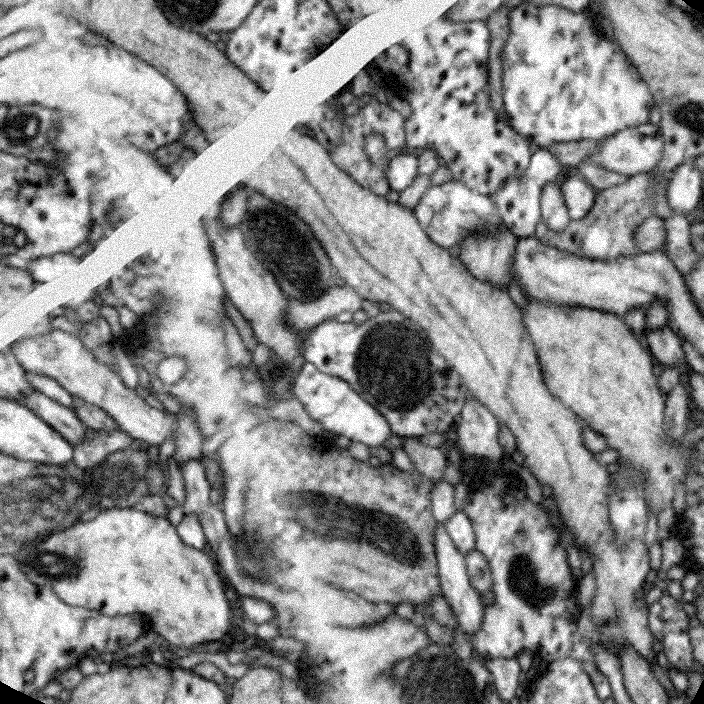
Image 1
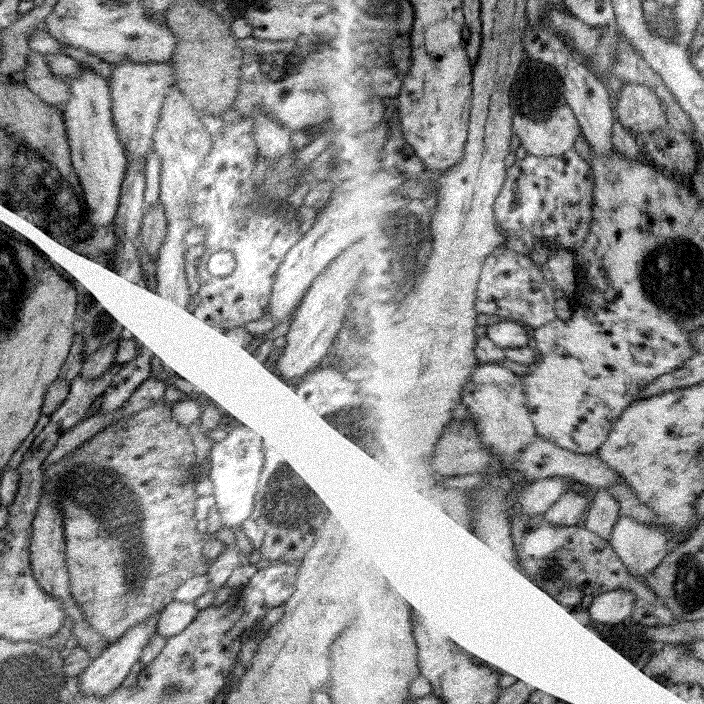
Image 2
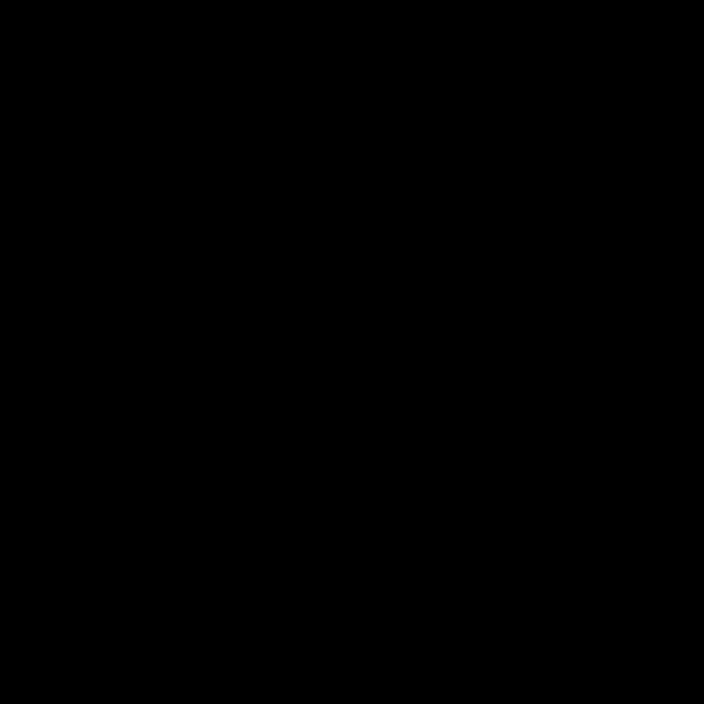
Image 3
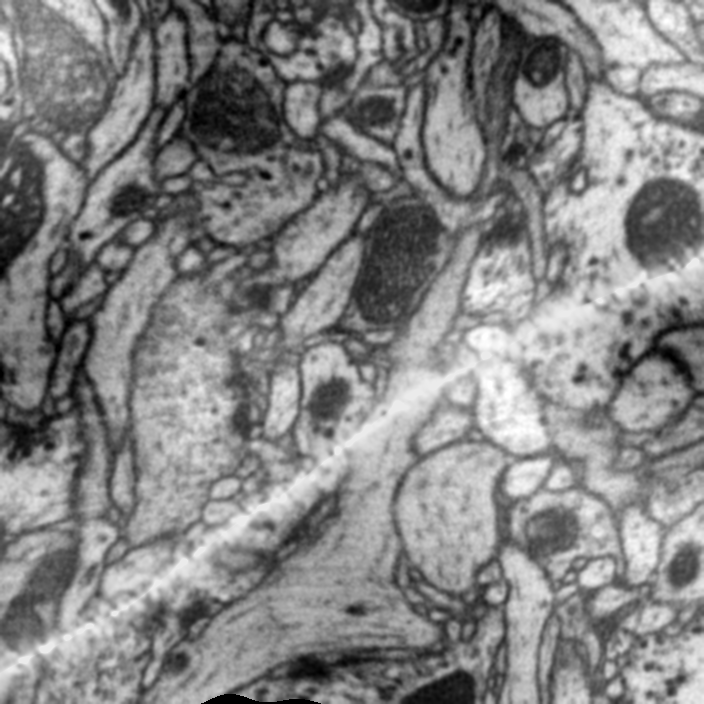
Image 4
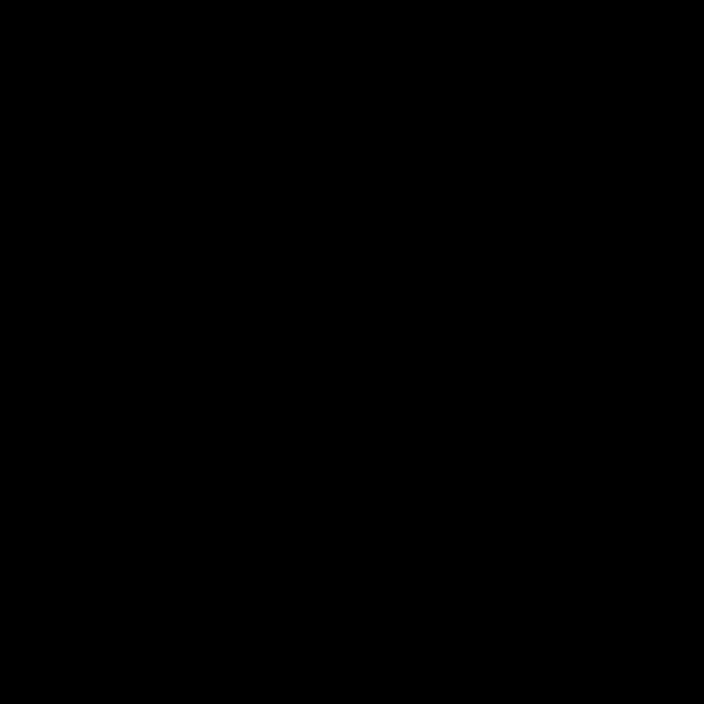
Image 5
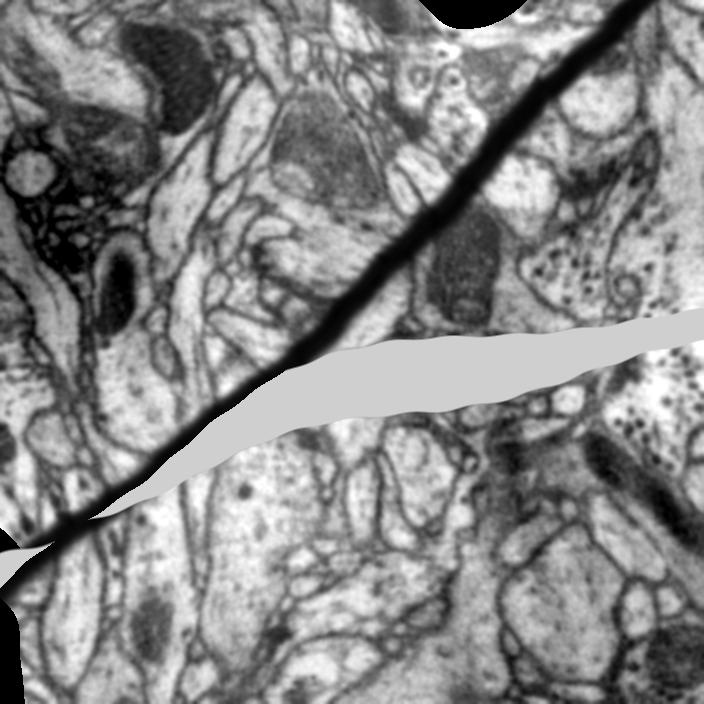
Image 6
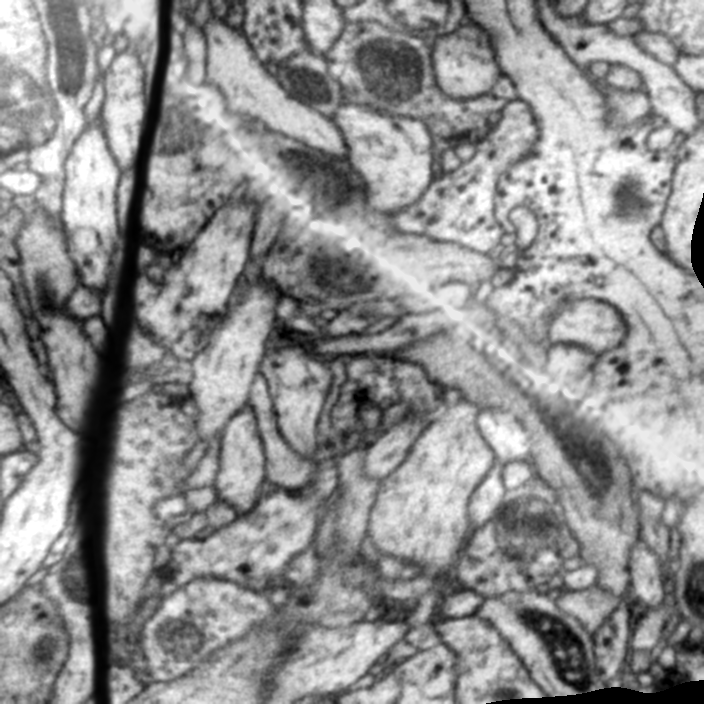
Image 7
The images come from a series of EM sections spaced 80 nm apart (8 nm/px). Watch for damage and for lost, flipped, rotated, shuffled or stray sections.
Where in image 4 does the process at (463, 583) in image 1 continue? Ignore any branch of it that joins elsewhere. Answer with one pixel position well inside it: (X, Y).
(138, 566)

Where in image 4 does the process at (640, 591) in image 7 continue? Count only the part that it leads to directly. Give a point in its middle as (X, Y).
(643, 540)

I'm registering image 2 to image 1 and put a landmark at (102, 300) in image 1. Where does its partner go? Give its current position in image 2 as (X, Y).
(264, 160)

